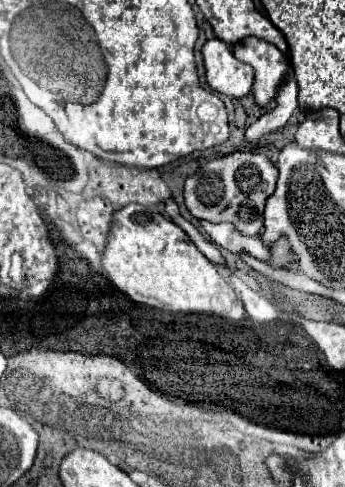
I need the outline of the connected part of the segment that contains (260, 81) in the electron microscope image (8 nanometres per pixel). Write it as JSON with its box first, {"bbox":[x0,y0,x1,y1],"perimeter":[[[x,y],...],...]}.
{"bbox":[233,38,291,106],"perimeter":[[[245,38],[233,46],[237,60],[251,64],[255,68],[253,94],[259,106],[265,106],[275,98],[277,88],[285,80],[285,74],[291,70],[287,56],[277,50],[273,44],[259,38]]]}

